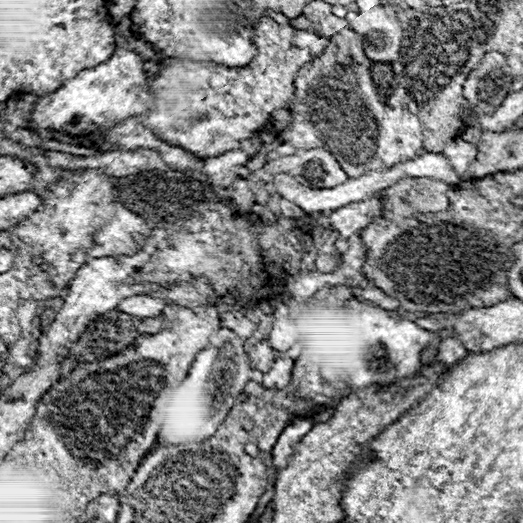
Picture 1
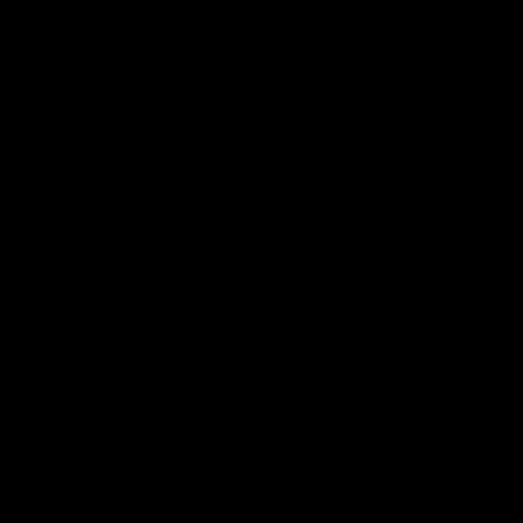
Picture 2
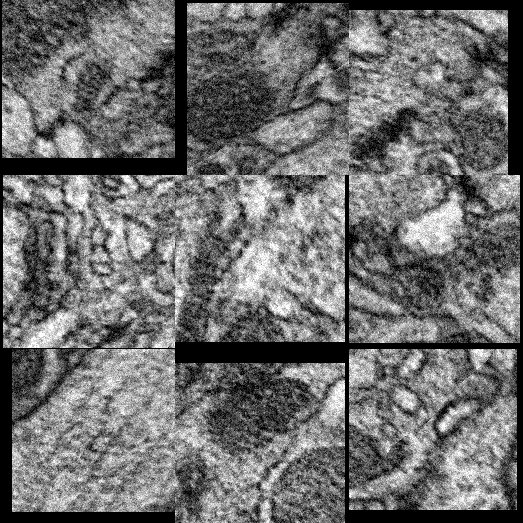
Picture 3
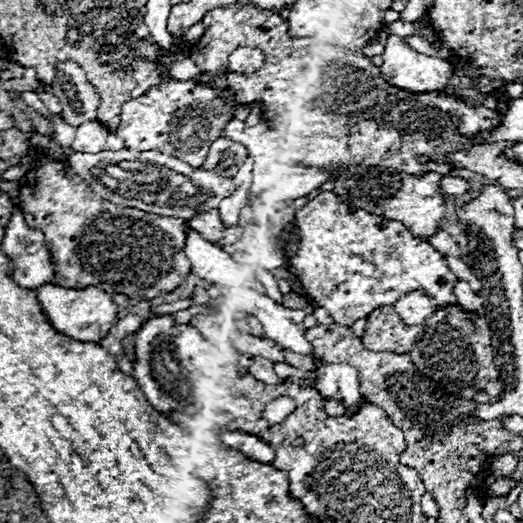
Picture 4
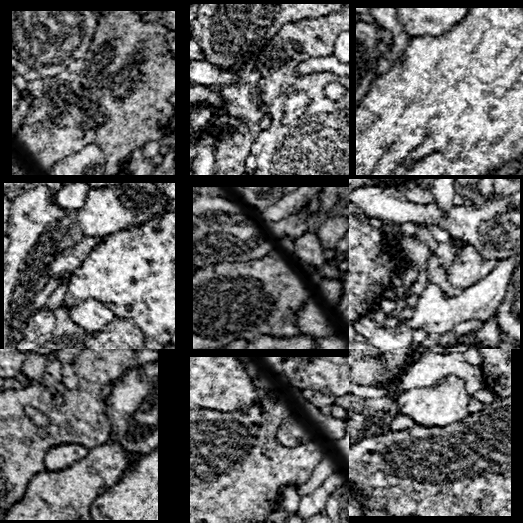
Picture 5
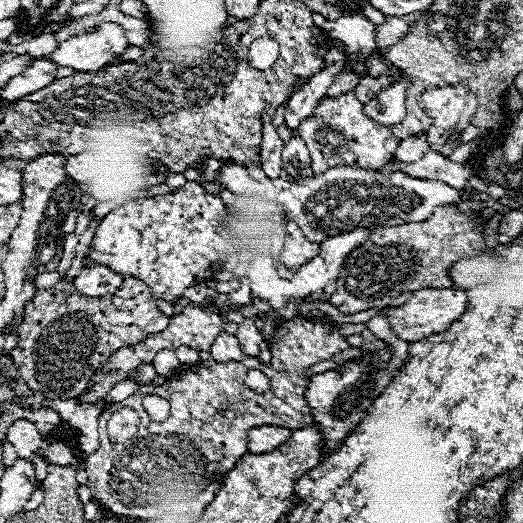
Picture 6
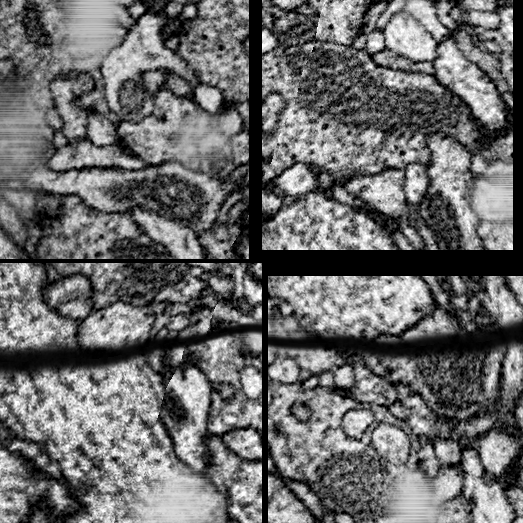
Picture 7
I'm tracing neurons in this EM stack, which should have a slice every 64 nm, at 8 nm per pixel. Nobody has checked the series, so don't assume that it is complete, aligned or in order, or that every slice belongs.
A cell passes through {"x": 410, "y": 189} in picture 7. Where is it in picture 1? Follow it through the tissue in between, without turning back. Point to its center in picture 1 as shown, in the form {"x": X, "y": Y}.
{"x": 8, "y": 210}

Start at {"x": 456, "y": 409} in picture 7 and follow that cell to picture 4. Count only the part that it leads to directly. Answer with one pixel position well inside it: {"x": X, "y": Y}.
{"x": 452, "y": 346}

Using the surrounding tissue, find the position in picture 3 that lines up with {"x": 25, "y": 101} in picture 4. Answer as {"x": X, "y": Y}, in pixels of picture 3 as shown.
{"x": 140, "y": 114}

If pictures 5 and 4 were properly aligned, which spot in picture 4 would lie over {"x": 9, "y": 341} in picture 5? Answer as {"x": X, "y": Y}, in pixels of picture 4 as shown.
{"x": 501, "y": 330}

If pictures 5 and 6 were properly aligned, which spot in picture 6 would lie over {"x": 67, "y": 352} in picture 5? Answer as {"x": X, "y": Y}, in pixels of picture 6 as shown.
{"x": 264, "y": 333}

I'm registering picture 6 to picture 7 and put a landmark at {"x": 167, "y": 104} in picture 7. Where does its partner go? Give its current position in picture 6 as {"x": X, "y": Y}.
{"x": 342, "y": 113}

